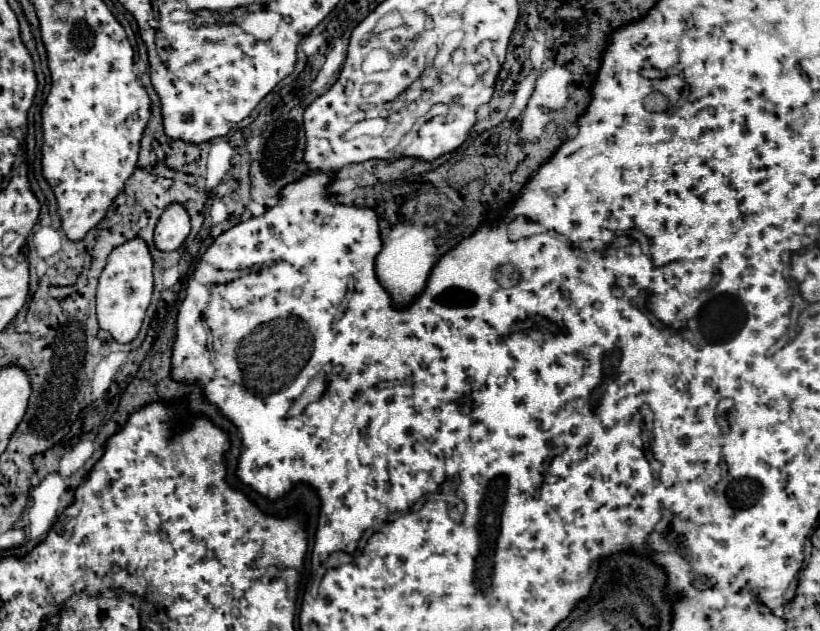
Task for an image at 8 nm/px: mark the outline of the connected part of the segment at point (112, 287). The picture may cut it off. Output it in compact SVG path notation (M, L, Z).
M136 236L112 250L112 254L108 256L108 262L100 274L98 292L96 292L98 322L100 322L102 330L110 332L118 342L130 342L140 332L146 308L152 298L152 286L154 286L152 264L154 262L152 262L148 244L140 236Z

